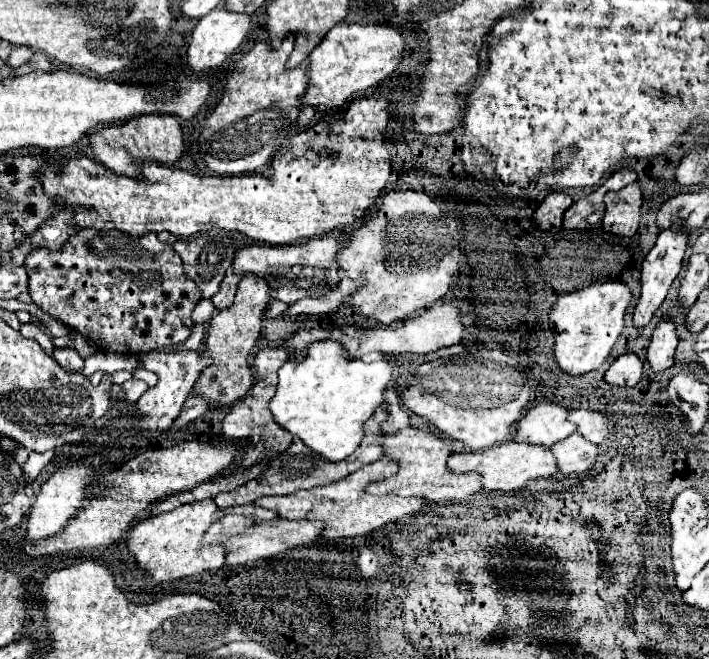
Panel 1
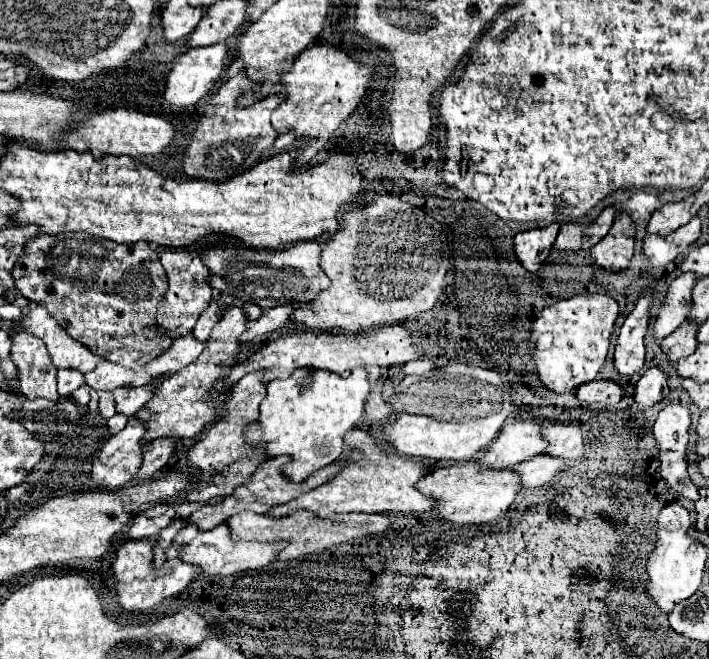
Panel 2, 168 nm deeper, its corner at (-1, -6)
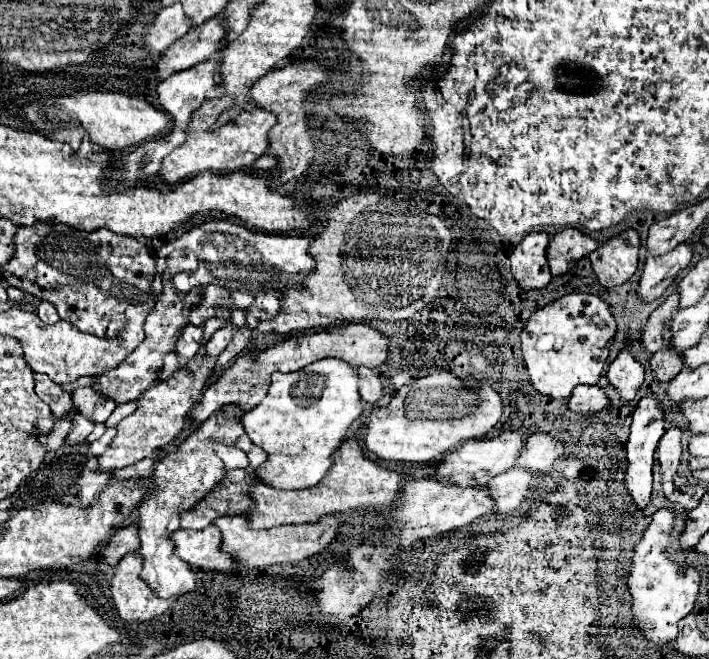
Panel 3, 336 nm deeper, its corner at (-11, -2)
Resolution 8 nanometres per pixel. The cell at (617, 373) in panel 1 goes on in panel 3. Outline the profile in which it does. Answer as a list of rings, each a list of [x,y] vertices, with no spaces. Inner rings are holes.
[[[597,385],[575,387],[571,399],[567,401],[567,407],[573,413],[597,413],[607,409],[607,405],[609,405],[609,399]]]

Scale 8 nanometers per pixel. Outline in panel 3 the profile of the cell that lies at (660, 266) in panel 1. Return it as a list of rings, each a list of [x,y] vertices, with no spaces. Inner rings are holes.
[[[631,345],[623,349],[617,359],[607,369],[609,385],[617,389],[623,403],[631,403],[637,397],[637,391],[643,383],[643,365],[633,359]]]

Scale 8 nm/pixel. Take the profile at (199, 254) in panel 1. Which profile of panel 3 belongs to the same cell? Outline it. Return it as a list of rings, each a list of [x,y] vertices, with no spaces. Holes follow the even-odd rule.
[[[177,249],[169,259],[167,259],[167,271],[163,275],[163,293],[161,297],[157,299],[157,305],[151,309],[147,321],[145,321],[145,341],[139,345],[139,349],[135,349],[133,353],[129,353],[115,369],[111,371],[105,371],[101,375],[95,375],[95,383],[91,385],[95,389],[97,395],[103,395],[103,397],[109,397],[113,399],[117,405],[119,403],[129,403],[129,401],[137,401],[139,395],[143,391],[147,391],[147,387],[151,387],[157,379],[157,371],[161,369],[163,365],[163,357],[175,349],[175,343],[181,335],[181,331],[189,325],[189,313],[191,313],[191,307],[193,303],[197,303],[201,299],[201,295],[197,293],[197,289],[191,289],[189,295],[185,297],[177,297],[175,293],[175,287],[173,287],[173,281],[171,277],[177,273],[177,271],[195,271],[199,265],[197,257],[193,255],[193,251],[189,249]]]

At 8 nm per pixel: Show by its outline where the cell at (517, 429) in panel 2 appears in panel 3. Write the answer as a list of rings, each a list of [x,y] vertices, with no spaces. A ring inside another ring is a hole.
[[[505,431],[505,433],[501,433],[493,439],[463,443],[463,447],[455,449],[451,455],[445,455],[437,463],[433,477],[439,483],[447,483],[447,485],[461,485],[461,487],[485,485],[491,477],[513,467],[513,461],[519,457],[519,451],[521,451],[523,445],[525,445],[525,435],[517,433],[517,431]]]

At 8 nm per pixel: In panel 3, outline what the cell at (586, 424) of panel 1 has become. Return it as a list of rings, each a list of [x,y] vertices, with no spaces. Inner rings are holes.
[[[533,433],[527,437],[527,443],[515,465],[535,473],[549,473],[553,471],[553,465],[563,457],[565,449],[567,445],[563,441],[547,433]]]

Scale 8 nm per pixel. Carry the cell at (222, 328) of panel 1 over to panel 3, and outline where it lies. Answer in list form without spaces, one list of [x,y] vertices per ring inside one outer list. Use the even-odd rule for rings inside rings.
[[[197,357],[193,363],[187,363],[187,367],[177,369],[169,379],[155,383],[149,387],[137,401],[137,411],[117,425],[117,435],[109,443],[107,451],[99,457],[99,471],[111,471],[111,469],[123,469],[129,467],[151,453],[159,451],[161,445],[171,443],[181,429],[185,427],[187,413],[199,403],[205,381],[209,379],[209,373],[213,371],[215,357]]]

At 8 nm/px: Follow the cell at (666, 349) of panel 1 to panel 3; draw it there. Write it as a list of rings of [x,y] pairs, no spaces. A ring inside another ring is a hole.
[[[653,395],[643,397],[637,403],[637,409],[633,413],[633,423],[631,423],[631,433],[627,439],[627,471],[625,471],[625,487],[629,497],[633,499],[637,509],[645,509],[649,499],[651,499],[651,467],[653,467],[653,453],[657,447],[657,441],[665,433],[665,423],[663,423],[663,411],[661,405]]]

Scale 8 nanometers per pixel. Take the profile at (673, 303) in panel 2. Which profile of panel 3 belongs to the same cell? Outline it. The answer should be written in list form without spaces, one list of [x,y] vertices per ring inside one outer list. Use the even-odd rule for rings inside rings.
[[[671,293],[647,319],[645,327],[641,329],[639,333],[639,341],[641,341],[641,347],[647,351],[647,353],[655,353],[659,349],[665,347],[665,329],[669,327],[671,323],[671,317],[675,315],[677,311],[677,303],[679,303],[679,293]]]

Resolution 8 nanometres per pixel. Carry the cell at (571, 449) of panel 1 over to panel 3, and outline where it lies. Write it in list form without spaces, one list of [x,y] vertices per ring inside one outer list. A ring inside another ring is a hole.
[[[513,467],[511,471],[505,471],[491,479],[485,489],[487,495],[495,501],[495,513],[511,513],[519,503],[523,501],[523,495],[527,493],[531,479],[535,479],[533,471]]]

